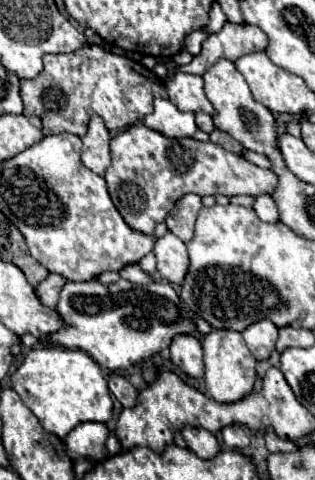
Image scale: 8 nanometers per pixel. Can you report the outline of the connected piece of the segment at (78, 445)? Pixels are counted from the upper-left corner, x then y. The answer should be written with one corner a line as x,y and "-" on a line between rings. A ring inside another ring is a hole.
82,422
64,438
64,452
72,462
86,458
92,464
106,458
108,428
100,422

